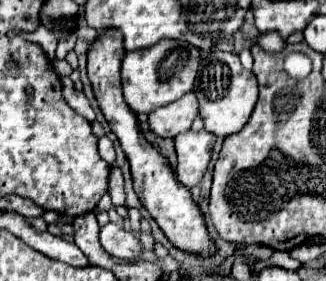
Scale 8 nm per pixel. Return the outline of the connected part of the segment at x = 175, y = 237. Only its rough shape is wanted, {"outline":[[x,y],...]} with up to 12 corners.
{"outline":[[116,29],[88,45],[88,79],[168,241],[216,251],[190,189],[142,135],[120,85]]}

